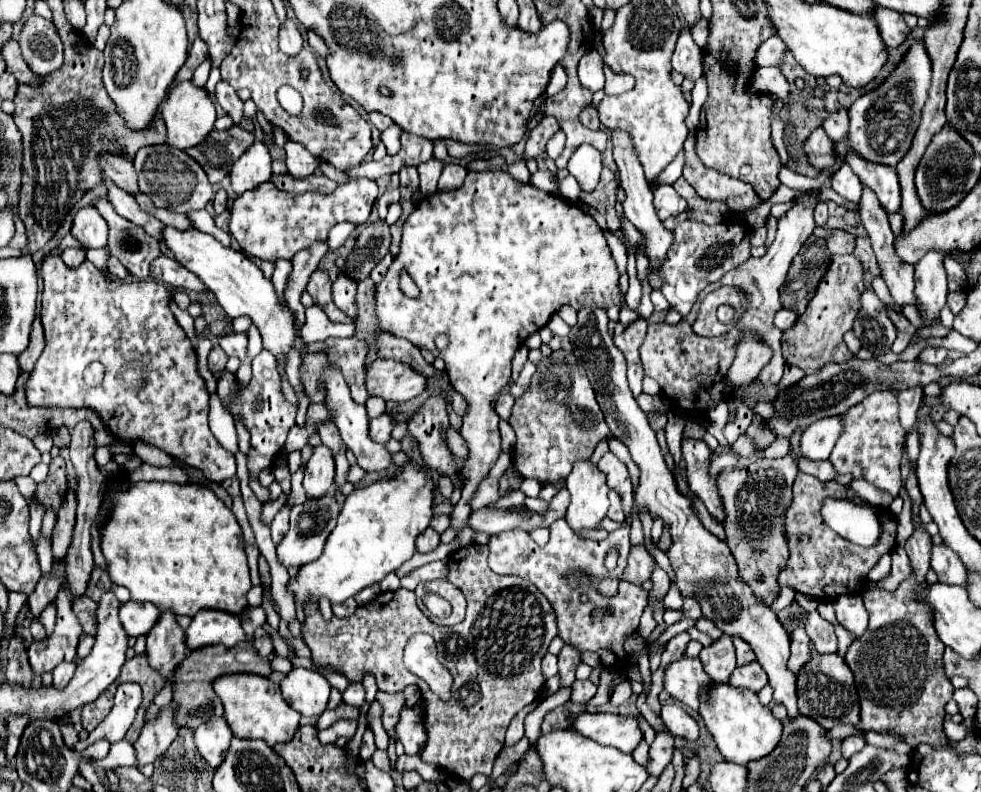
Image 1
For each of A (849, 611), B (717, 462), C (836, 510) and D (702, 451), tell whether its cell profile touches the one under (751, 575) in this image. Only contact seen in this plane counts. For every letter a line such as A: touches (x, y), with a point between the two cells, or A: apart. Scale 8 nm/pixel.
A: apart
B: touches (726, 469)
C: apart
D: touches (720, 499)

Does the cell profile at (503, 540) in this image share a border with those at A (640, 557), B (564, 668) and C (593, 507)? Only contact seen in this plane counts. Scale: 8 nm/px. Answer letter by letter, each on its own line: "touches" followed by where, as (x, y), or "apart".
A: touches (625, 568)
B: touches (573, 645)
C: touches (570, 527)

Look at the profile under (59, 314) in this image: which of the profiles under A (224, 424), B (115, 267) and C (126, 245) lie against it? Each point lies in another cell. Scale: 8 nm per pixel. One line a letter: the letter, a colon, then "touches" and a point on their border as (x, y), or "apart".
A: touches (213, 433)
B: touches (122, 279)
C: touches (139, 278)

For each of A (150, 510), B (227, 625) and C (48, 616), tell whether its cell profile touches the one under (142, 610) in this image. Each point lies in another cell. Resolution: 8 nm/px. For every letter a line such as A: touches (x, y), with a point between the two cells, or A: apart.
A: touches (147, 601)
B: apart
C: apart

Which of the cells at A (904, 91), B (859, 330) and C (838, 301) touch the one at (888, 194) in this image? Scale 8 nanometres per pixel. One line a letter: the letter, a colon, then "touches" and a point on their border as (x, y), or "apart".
A: touches (866, 159)
B: apart
C: apart

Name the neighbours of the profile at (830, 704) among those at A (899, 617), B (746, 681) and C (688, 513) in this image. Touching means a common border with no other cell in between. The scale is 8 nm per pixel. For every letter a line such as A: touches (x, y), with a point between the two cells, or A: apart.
A: touches (855, 687)
B: apart
C: touches (796, 693)

